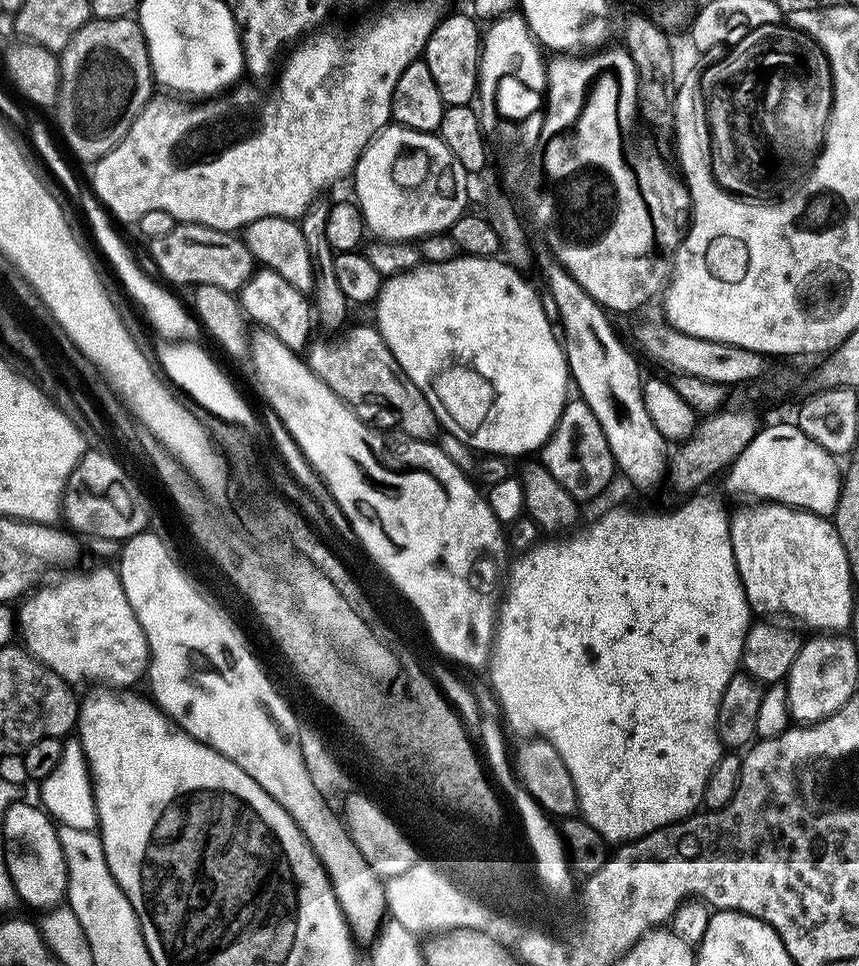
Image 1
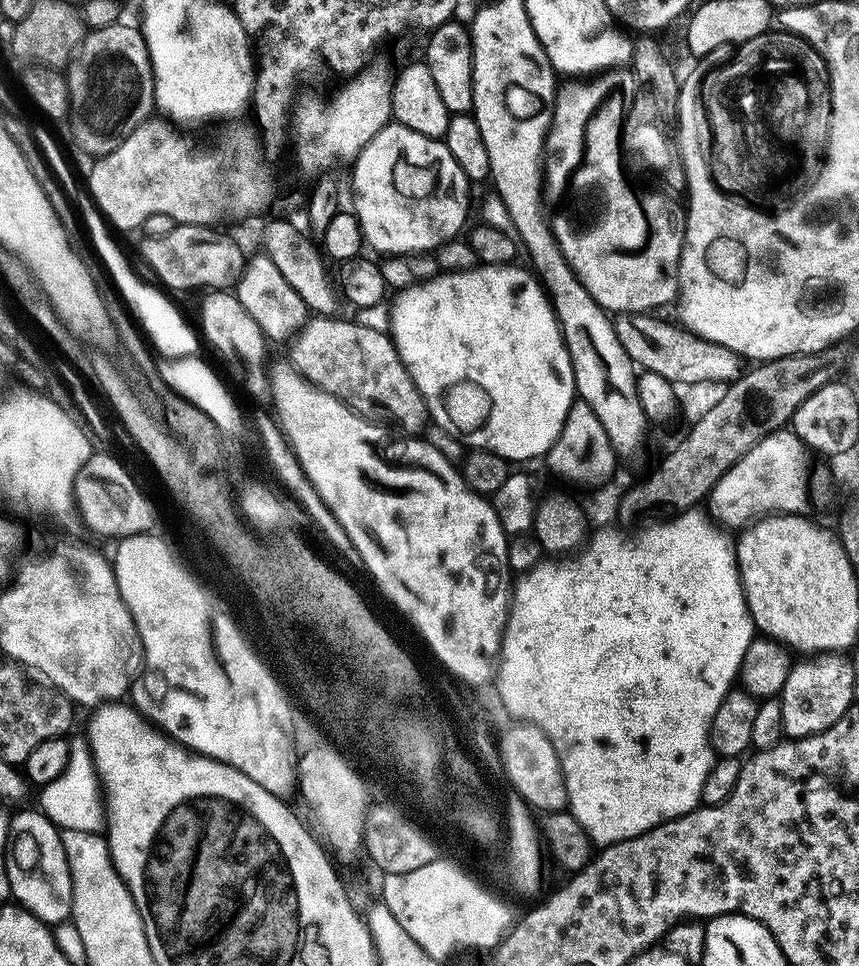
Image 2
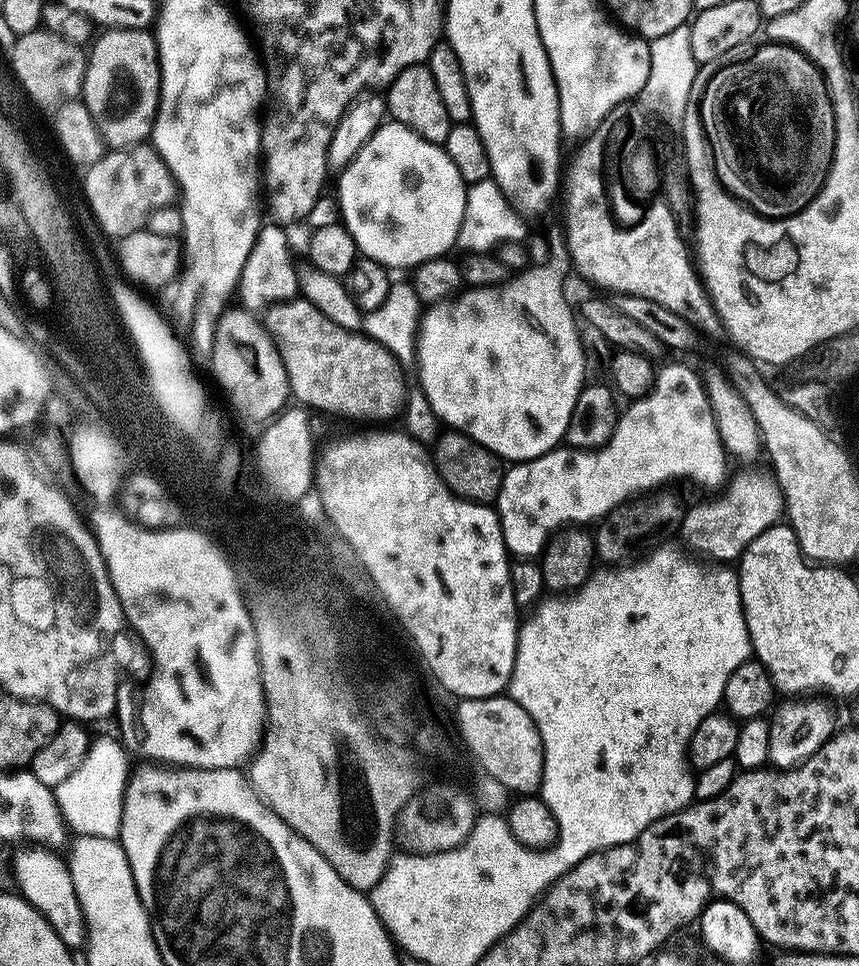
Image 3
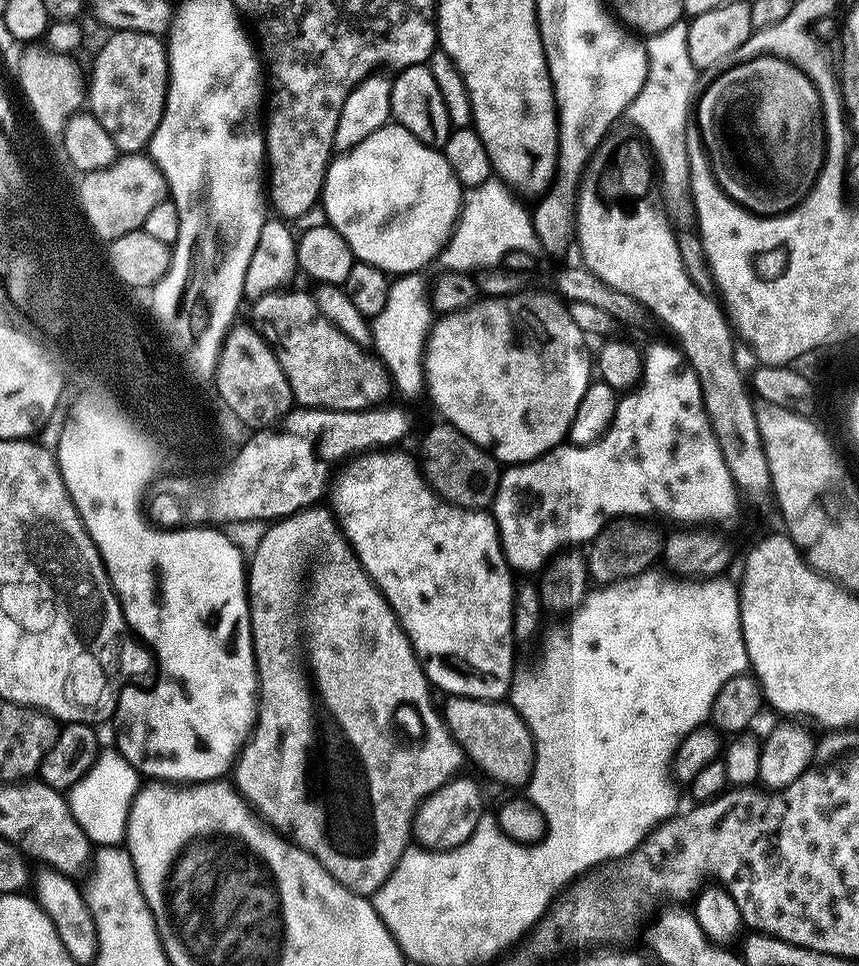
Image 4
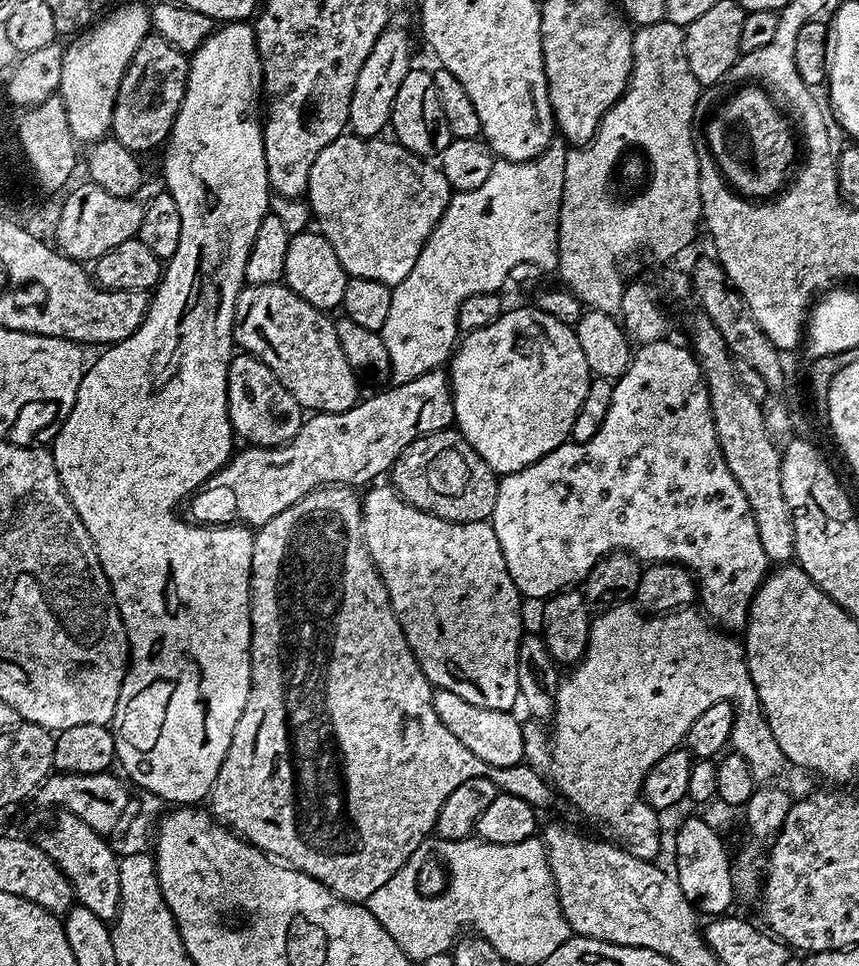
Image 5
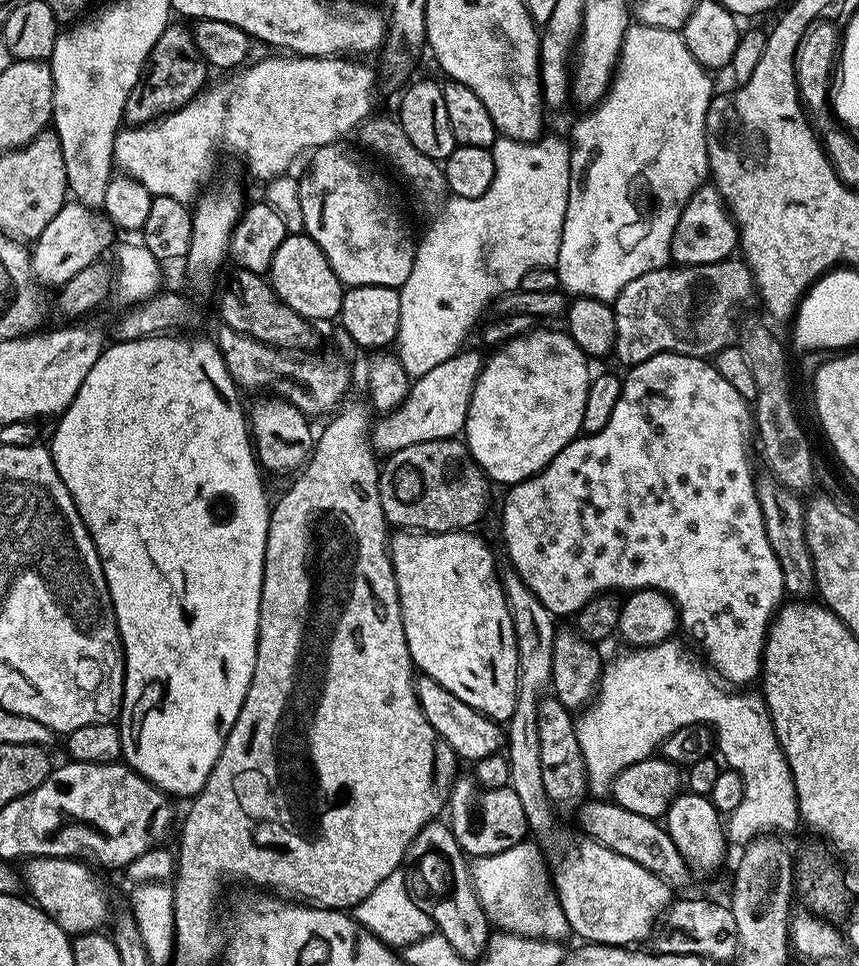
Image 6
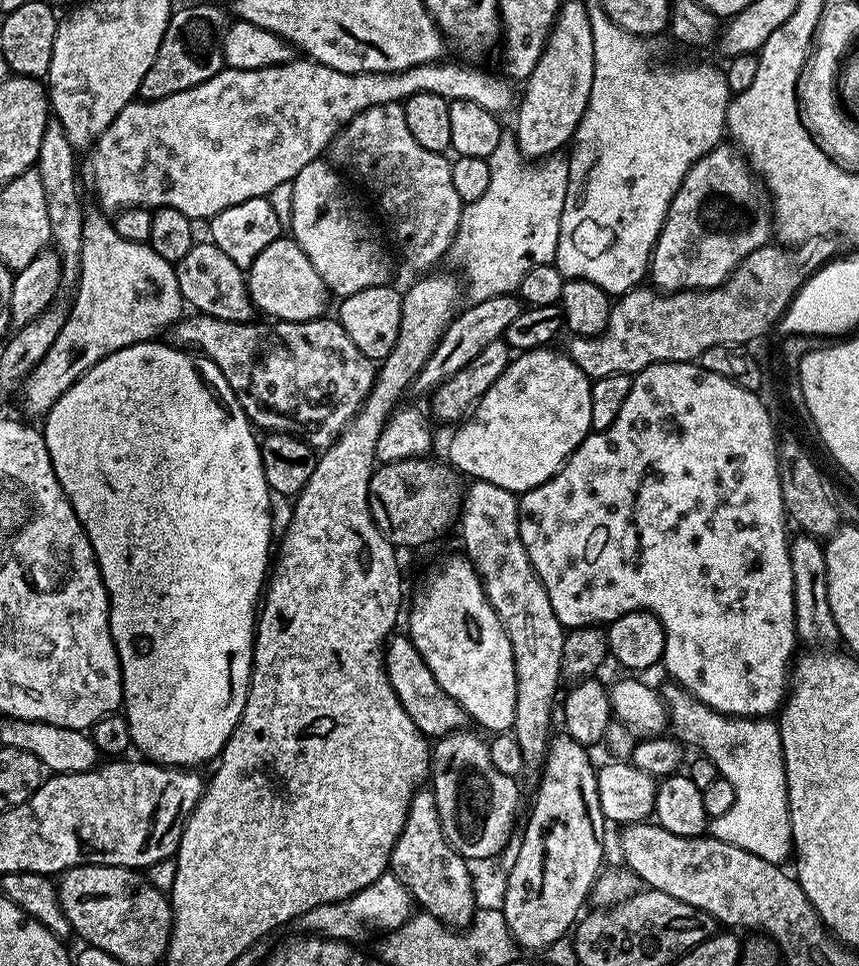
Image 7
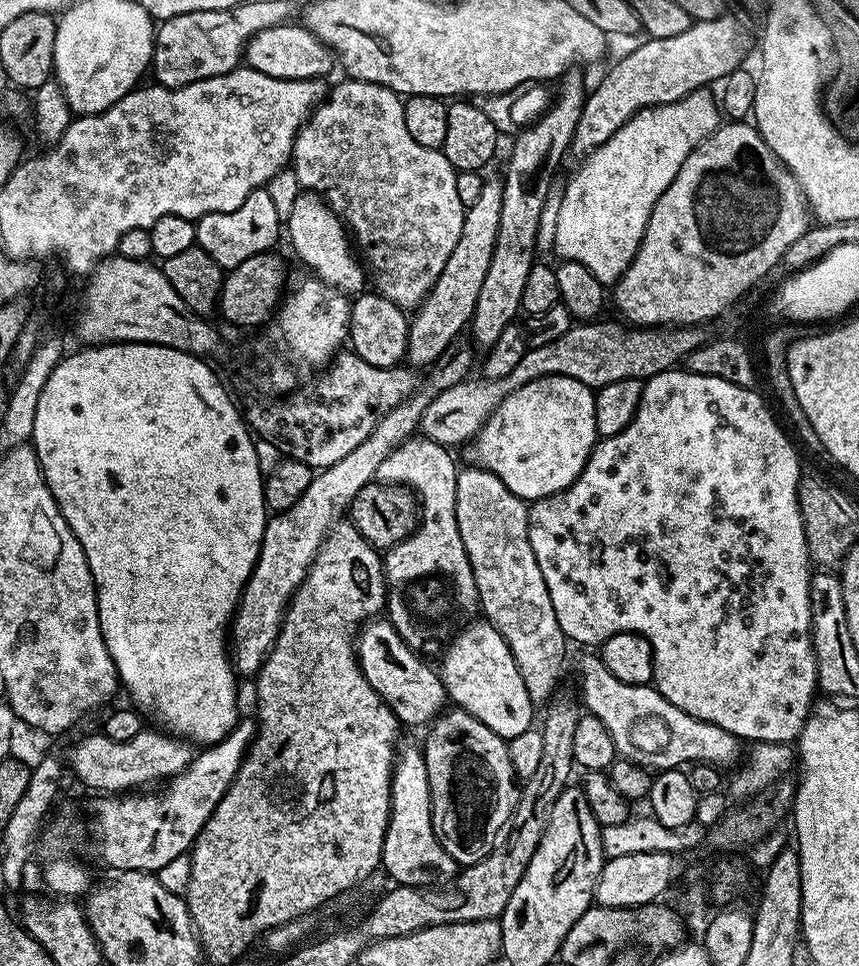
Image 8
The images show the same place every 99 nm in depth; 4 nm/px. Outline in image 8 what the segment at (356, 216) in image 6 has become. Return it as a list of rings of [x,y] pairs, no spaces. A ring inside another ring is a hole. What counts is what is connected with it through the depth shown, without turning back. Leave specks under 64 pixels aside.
[[[307,190],[301,191],[298,202],[294,202],[294,210],[290,210],[290,218],[286,221],[286,236],[287,232],[297,256],[308,267],[313,268],[316,271],[313,273],[331,288],[345,294],[356,294],[365,287],[363,284],[366,284],[366,272],[361,261],[354,255],[346,225],[340,217],[333,214],[321,196]]]

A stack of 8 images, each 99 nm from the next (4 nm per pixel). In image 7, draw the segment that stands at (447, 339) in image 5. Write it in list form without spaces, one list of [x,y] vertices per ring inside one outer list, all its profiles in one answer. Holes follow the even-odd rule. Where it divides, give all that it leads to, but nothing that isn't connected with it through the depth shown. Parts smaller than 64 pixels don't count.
[[[510,132],[501,133],[487,162],[491,172],[490,185],[480,198],[461,209],[456,237],[452,239],[447,255],[449,261],[453,260],[460,267],[459,275],[466,285],[467,299],[474,304],[486,298],[515,293],[526,270],[555,261],[562,207],[569,186],[569,162],[565,153],[556,153],[536,163],[529,162],[518,150],[515,135]]]

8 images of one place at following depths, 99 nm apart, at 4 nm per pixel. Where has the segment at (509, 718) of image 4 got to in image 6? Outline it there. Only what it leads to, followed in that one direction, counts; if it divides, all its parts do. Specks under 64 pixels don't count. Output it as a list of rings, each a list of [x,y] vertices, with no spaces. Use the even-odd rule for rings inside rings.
[[[420,674],[415,677],[415,681],[416,697],[422,706],[422,714],[426,714],[426,722],[430,722],[430,726],[434,726],[436,733],[456,751],[457,757],[461,761],[475,762],[488,755],[499,753],[505,747],[505,729],[491,716],[462,702],[462,698],[450,694],[450,690],[436,684],[434,678]]]

